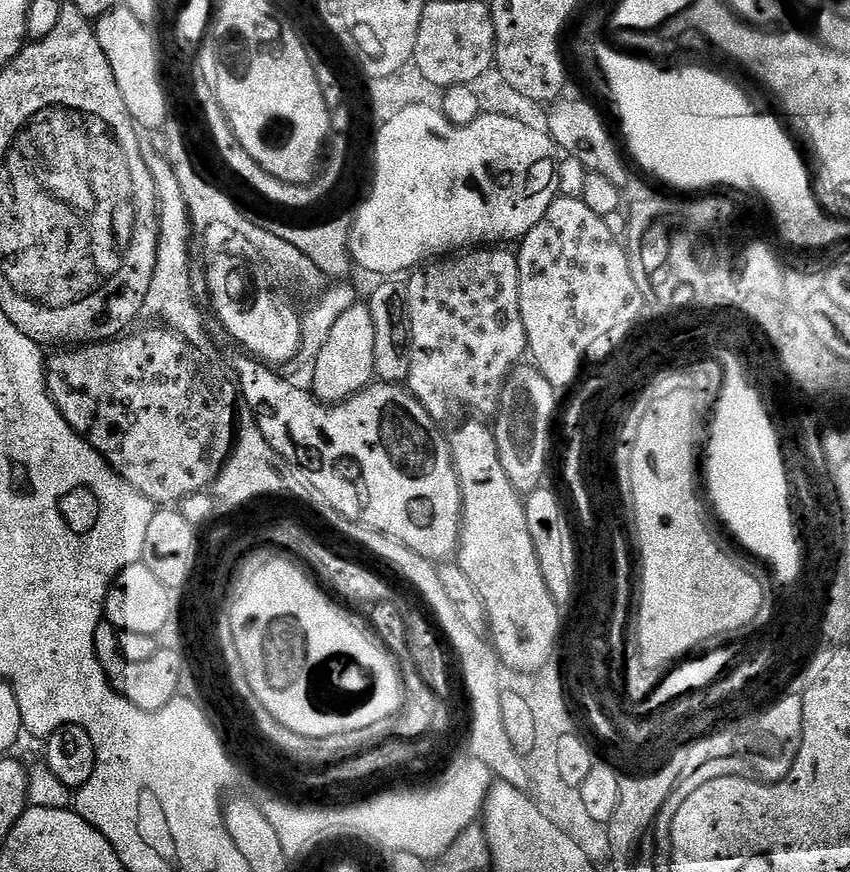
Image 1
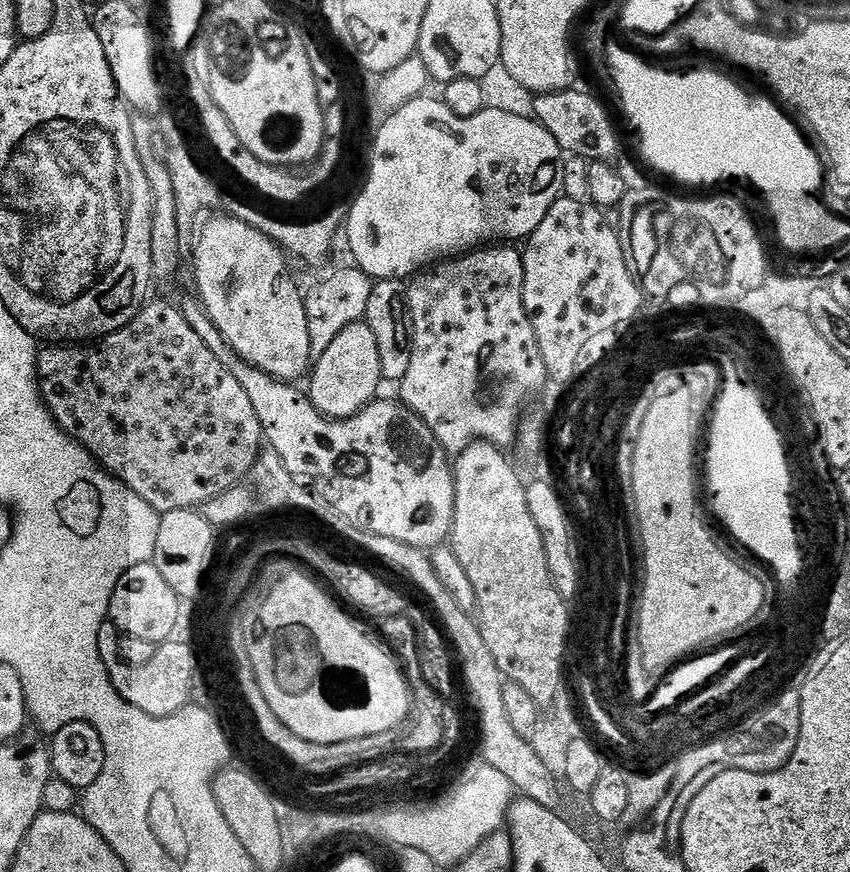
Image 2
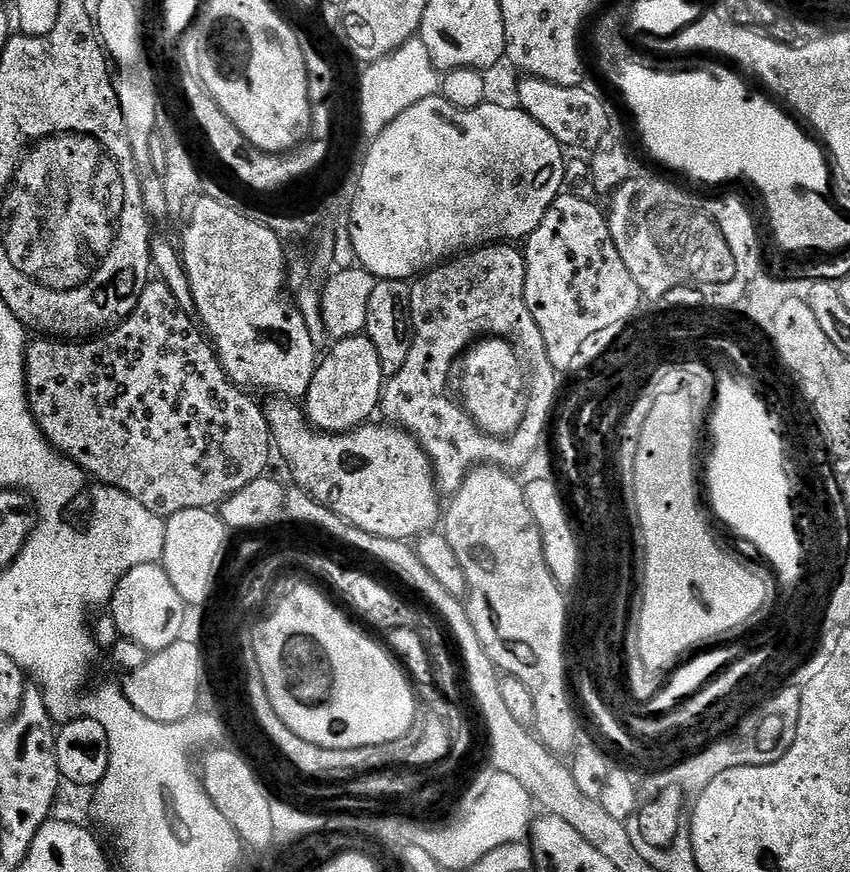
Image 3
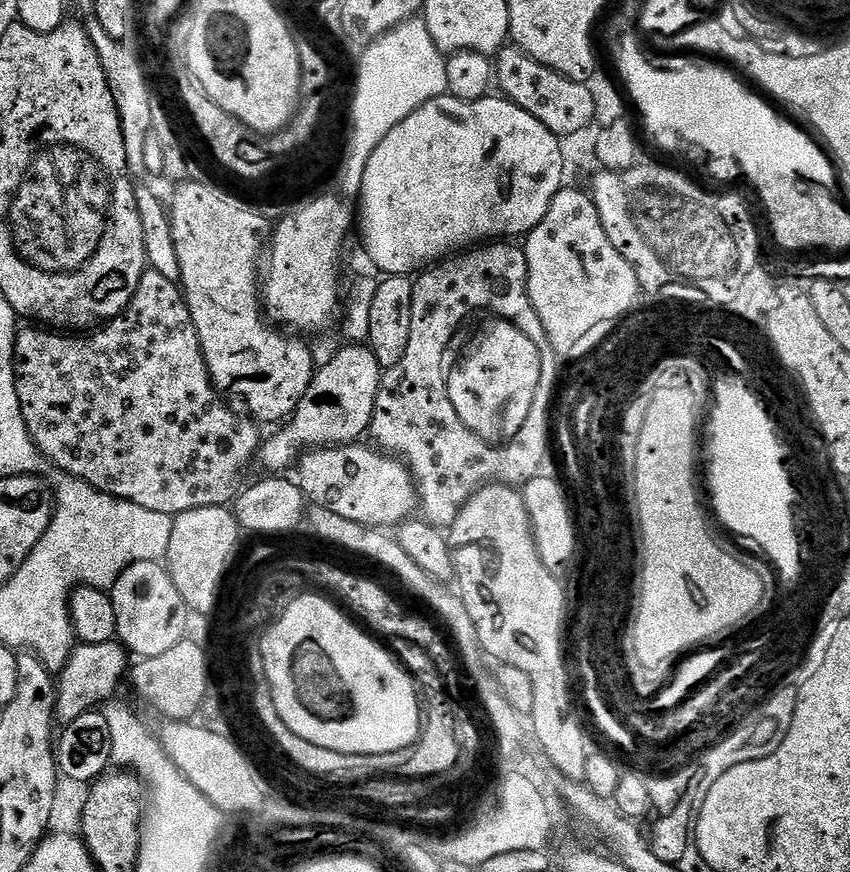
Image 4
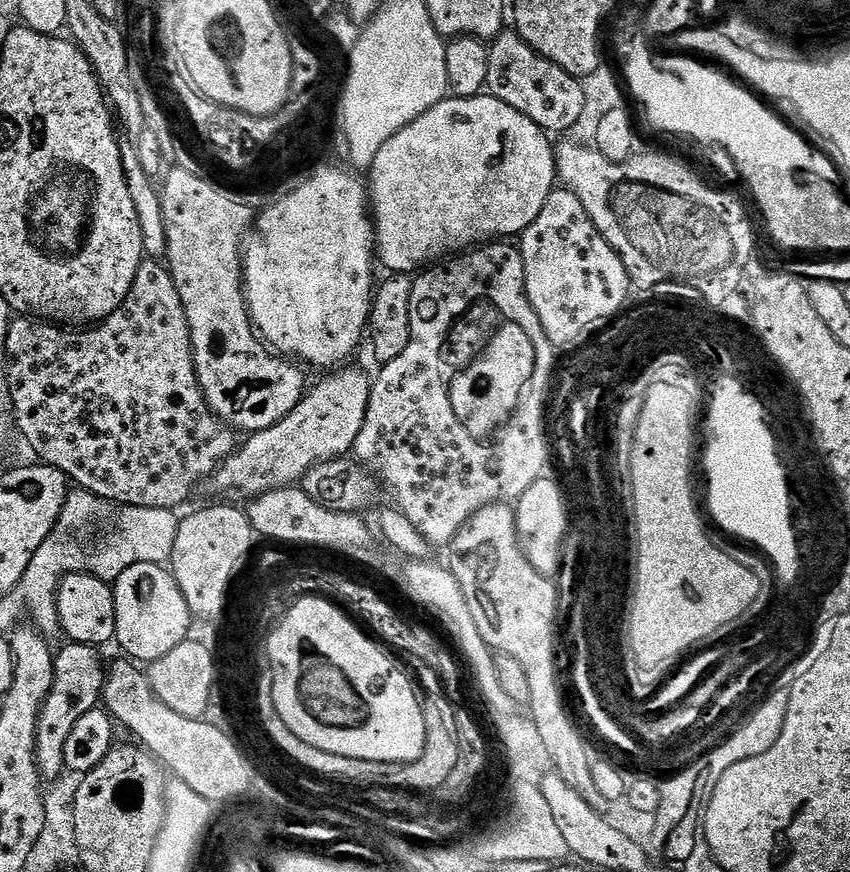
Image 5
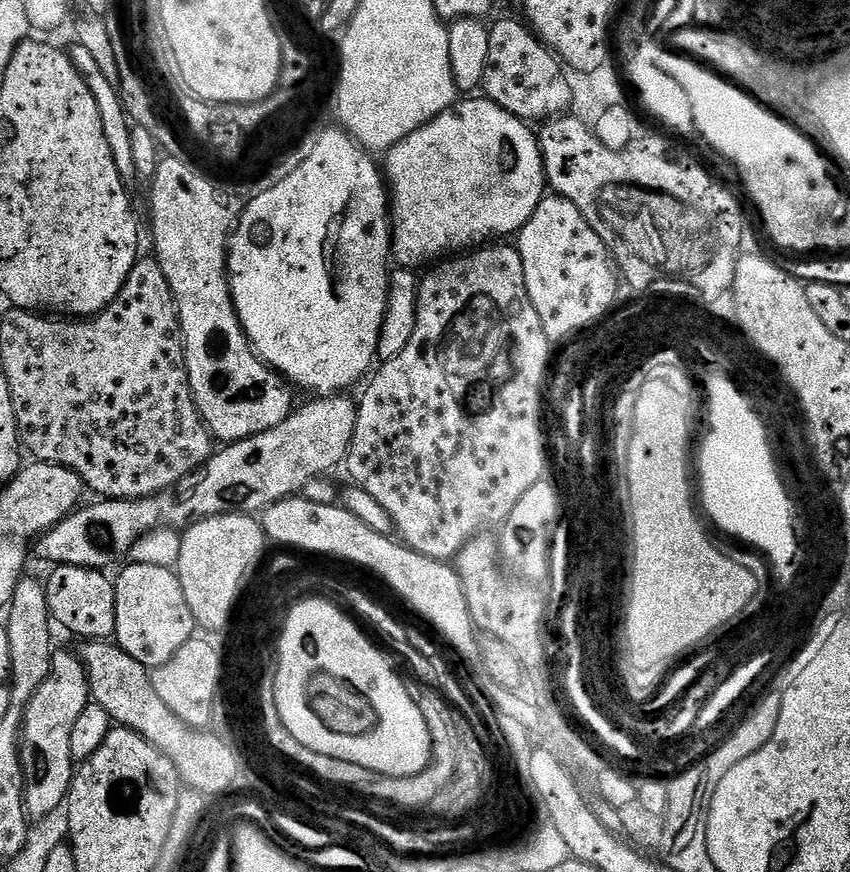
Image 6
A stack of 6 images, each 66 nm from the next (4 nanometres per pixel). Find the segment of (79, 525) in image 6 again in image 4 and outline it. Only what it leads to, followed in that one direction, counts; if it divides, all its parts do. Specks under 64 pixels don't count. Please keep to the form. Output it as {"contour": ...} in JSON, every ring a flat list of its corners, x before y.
{"contour":[[345,346,312,373,312,381,302,402,283,425,281,432,265,439,260,445,258,464,268,474,284,474,309,450,339,448,341,444,355,444,367,433,374,402,378,398,382,369,368,346]]}

